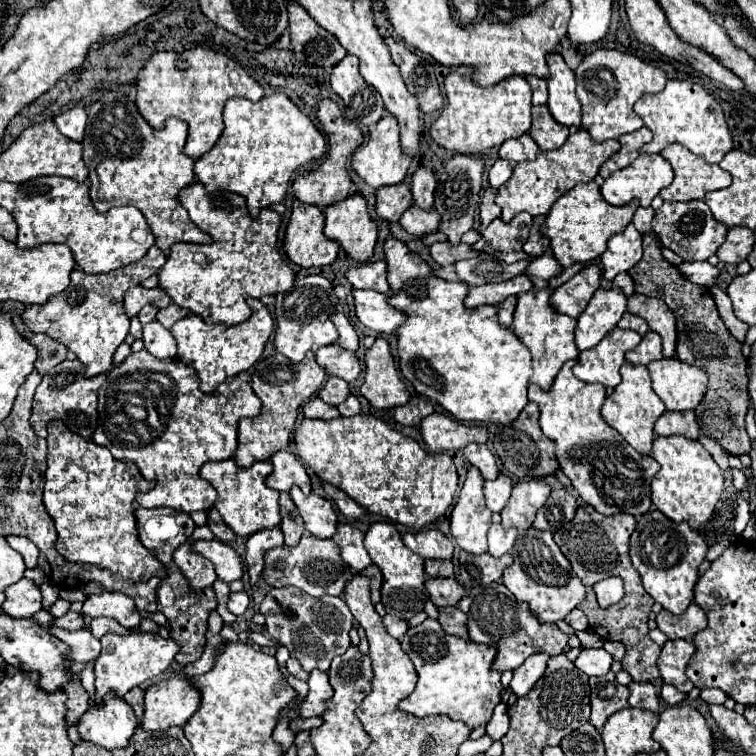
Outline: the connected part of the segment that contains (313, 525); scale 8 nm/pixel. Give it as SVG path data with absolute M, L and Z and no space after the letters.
M293 487L289 491L289 495L305 521L305 529L311 535L315 535L319 539L329 539L335 535L337 513L327 499L315 495L315 493L303 495L303 491L299 487Z

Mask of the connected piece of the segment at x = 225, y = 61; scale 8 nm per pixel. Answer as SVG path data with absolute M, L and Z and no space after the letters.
M195 47L183 53L161 51L155 53L149 63L137 75L137 107L139 113L154 129L162 129L167 117L179 117L189 125L189 143L185 143L185 155L191 159L207 153L223 131L221 111L231 97L245 97L259 101L263 87L231 57L215 53L207 47Z

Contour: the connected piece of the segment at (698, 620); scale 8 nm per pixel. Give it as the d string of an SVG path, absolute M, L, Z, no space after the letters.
M691 603L683 611L683 615L673 615L671 611L663 609L657 615L657 627L669 639L693 639L695 633L699 633L699 631L703 631L703 627L707 627L707 617L699 605Z

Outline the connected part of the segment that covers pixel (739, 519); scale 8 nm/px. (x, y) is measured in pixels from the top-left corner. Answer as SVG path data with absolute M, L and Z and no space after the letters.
M738 491L736 494L738 507L734 519L734 535L740 535L743 533L750 518L749 503L742 499L742 492L743 491Z

